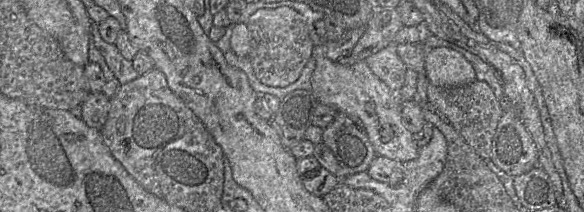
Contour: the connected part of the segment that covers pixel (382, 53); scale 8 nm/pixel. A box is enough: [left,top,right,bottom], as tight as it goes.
[365,43,407,90]

